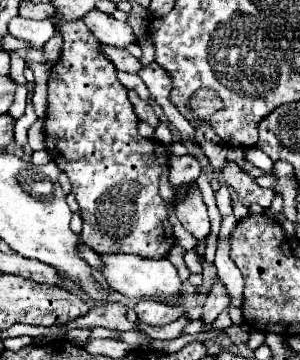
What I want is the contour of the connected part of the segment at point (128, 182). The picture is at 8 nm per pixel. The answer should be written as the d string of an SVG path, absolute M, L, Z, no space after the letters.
M58 20L56 26L64 46L48 78L46 148L70 178L84 220L80 238L102 256L122 252L140 258L166 258L174 246L170 210L190 184L174 188L170 202L160 196L160 176L170 168L166 146L138 134L138 116L128 100L128 90L120 84L112 62L100 54L100 42L84 26L84 20Z

